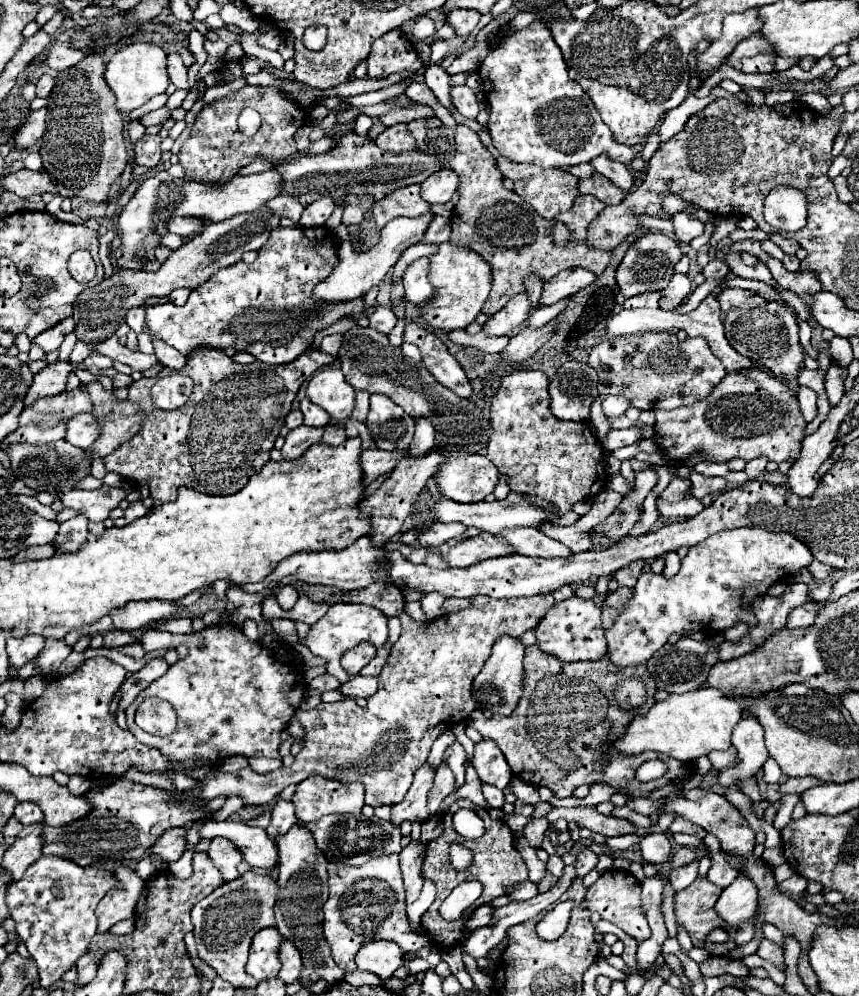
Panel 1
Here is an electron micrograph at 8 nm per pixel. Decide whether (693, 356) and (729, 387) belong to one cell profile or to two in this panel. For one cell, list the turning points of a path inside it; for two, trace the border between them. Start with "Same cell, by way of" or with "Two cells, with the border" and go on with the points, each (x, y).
Two cells, with the border (654, 411), (657, 409), (678, 409), (679, 407), (705, 400), (713, 392), (713, 389), (723, 381), (727, 373)

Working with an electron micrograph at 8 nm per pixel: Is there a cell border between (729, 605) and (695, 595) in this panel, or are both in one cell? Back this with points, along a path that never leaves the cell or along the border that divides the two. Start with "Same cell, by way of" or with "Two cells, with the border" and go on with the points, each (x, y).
Same cell, by way of (729, 601)

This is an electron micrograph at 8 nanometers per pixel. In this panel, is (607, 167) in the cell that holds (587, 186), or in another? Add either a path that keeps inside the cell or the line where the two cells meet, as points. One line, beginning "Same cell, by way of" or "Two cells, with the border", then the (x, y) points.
Two cells, with the border (595, 172), (600, 173), (603, 177), (609, 179), (609, 181), (611, 181), (613, 185), (616, 185), (618, 188), (623, 189), (623, 191), (629, 192)

